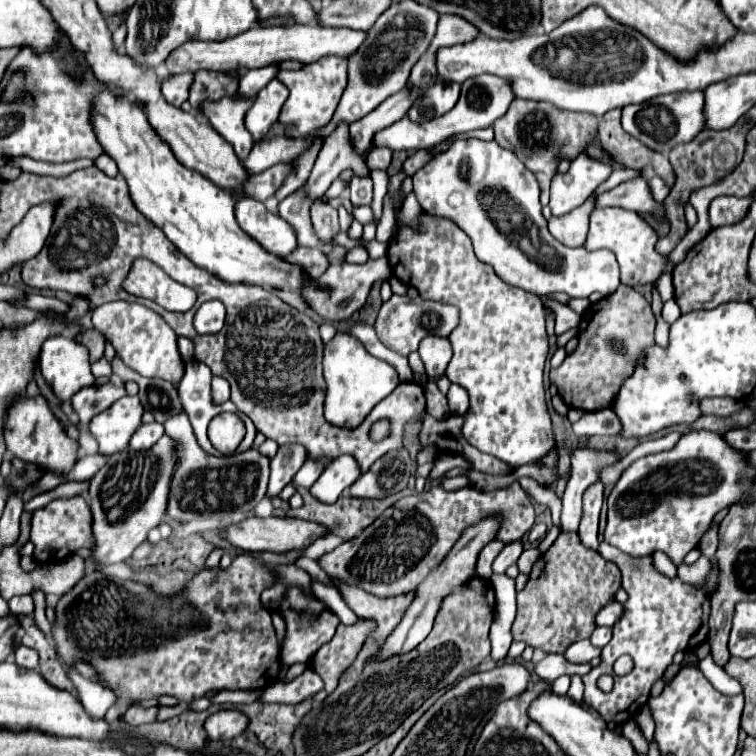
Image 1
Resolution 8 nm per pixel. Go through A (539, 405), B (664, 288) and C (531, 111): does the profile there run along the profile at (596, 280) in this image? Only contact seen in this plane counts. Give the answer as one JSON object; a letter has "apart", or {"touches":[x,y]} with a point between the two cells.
{"A":{"touches":[476,256]},"B":"apart","C":{"touches":[525,166]}}

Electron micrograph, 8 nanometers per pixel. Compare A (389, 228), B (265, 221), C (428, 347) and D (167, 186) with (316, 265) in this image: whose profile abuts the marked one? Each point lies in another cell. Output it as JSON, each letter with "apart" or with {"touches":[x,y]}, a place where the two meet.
{"A":"apart","B":{"touches":[291,253]},"C":"apart","D":{"touches":[299,266]}}

